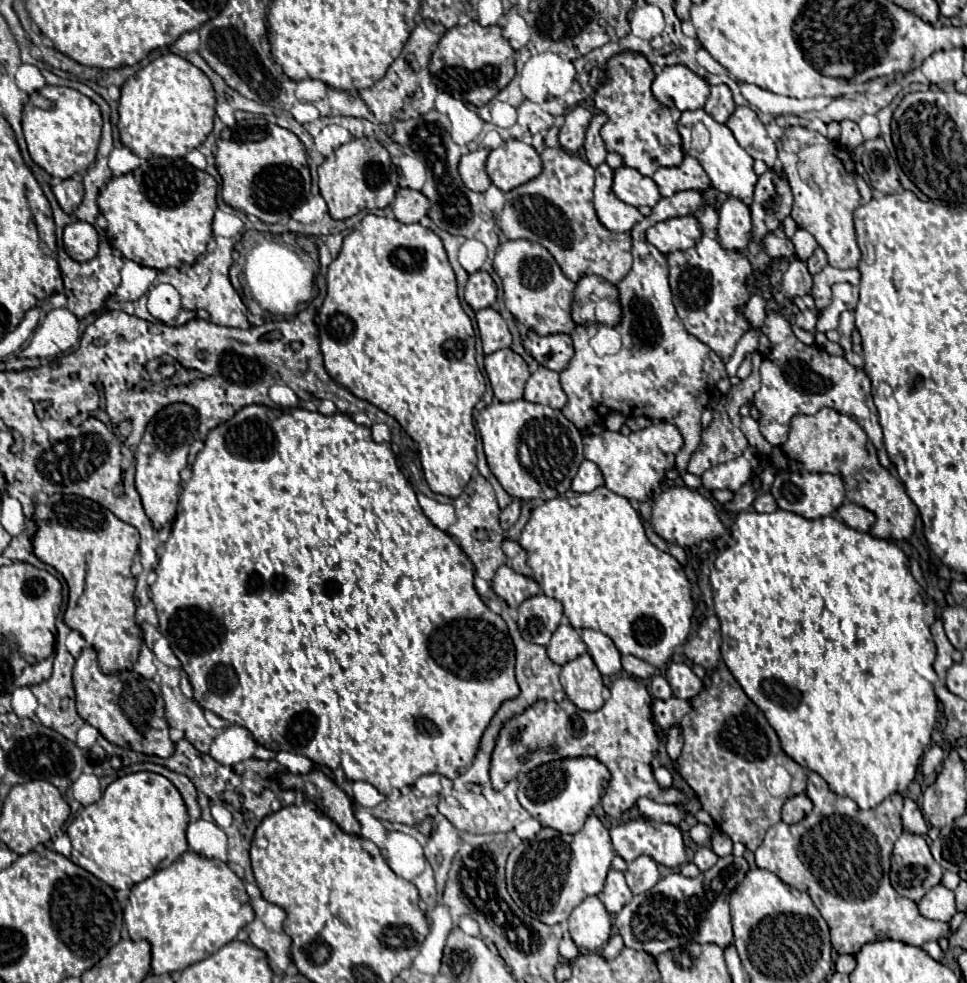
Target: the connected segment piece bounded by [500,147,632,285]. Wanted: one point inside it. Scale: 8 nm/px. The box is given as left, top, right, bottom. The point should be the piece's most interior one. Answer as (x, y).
(565, 223)

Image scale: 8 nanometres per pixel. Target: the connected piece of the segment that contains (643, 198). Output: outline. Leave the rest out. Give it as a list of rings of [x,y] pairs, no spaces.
[[[618,167],[614,169],[614,181],[612,181],[612,193],[634,207],[648,205],[654,207],[660,199],[658,187],[650,177],[640,175],[632,167]]]

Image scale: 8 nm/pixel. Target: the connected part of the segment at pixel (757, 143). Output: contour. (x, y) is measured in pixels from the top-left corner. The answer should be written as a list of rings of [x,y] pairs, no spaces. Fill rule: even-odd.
[[[736,107],[728,119],[728,129],[736,137],[738,145],[754,159],[762,159],[768,169],[776,169],[776,145],[768,137],[764,125],[750,107]]]

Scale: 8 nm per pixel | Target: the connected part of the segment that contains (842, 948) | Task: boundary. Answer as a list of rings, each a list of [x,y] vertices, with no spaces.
[[[818,773],[808,775],[806,795],[812,797],[812,803],[814,803],[812,813],[818,817],[818,823],[806,825],[806,819],[804,819],[796,825],[788,825],[782,821],[778,825],[772,825],[766,831],[762,845],[754,851],[754,857],[756,857],[754,861],[760,869],[776,873],[786,885],[798,891],[806,891],[812,897],[814,905],[818,907],[818,911],[822,913],[822,917],[826,919],[830,927],[834,951],[838,951],[840,955],[842,953],[856,955],[860,951],[860,945],[866,945],[868,941],[880,941],[884,937],[892,937],[896,941],[904,941],[912,945],[922,945],[926,941],[938,941],[940,937],[950,933],[948,923],[940,923],[940,921],[922,917],[918,913],[916,903],[898,895],[888,881],[892,845],[902,833],[900,813],[890,799],[882,801],[874,809],[862,811],[852,799],[834,795]]]

